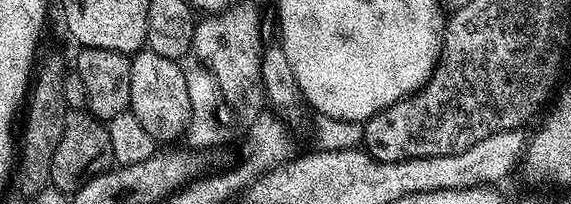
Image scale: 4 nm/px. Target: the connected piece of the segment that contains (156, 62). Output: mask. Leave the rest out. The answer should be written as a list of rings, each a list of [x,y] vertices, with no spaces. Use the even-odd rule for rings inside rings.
[[[141,48],[131,55],[130,109],[157,143],[172,142],[188,129],[190,92],[186,88],[184,67],[175,58],[158,56],[158,52]]]

